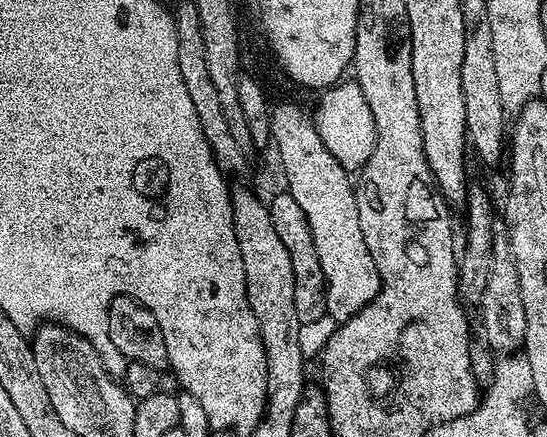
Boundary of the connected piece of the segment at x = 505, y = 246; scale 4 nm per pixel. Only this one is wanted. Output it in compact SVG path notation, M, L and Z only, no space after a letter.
M498 220L494 224L494 239L492 240L492 266L488 273L488 282L485 285L484 296L476 305L482 310L482 334L486 342L494 350L499 350L499 355L510 356L514 350L523 345L526 340L526 317L524 316L524 300L520 296L520 276L516 276L516 260L510 251L510 241L506 235L505 221Z

